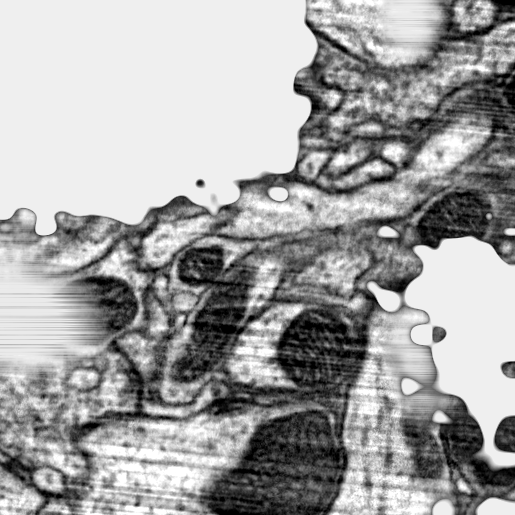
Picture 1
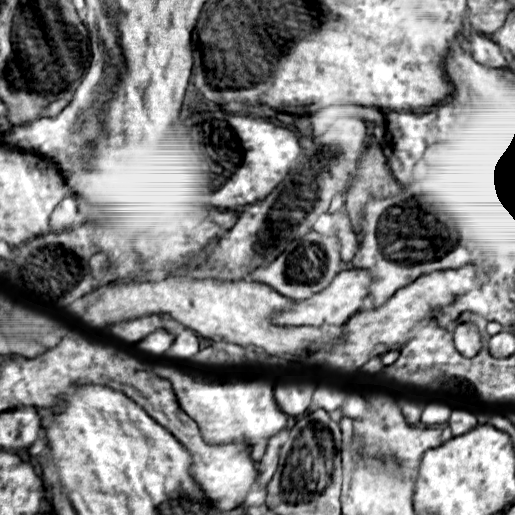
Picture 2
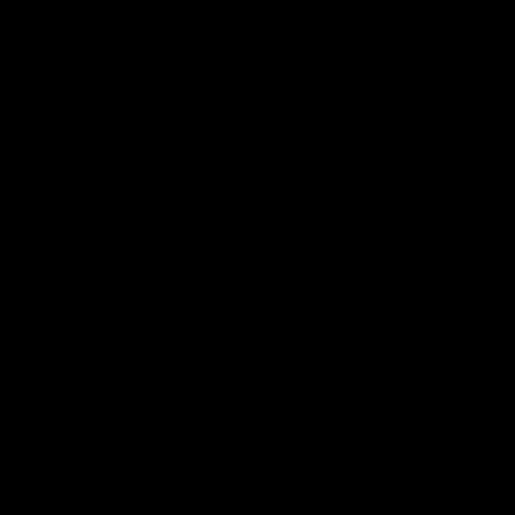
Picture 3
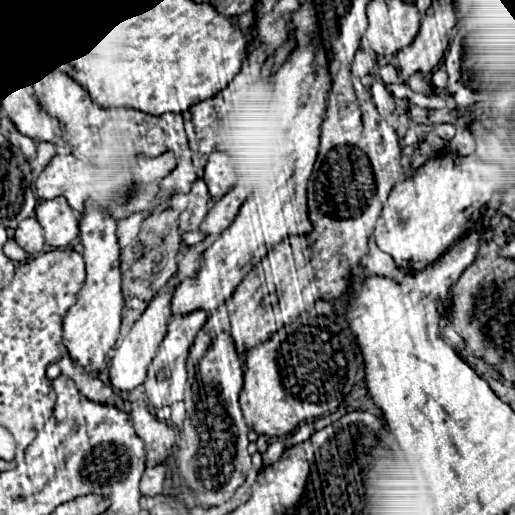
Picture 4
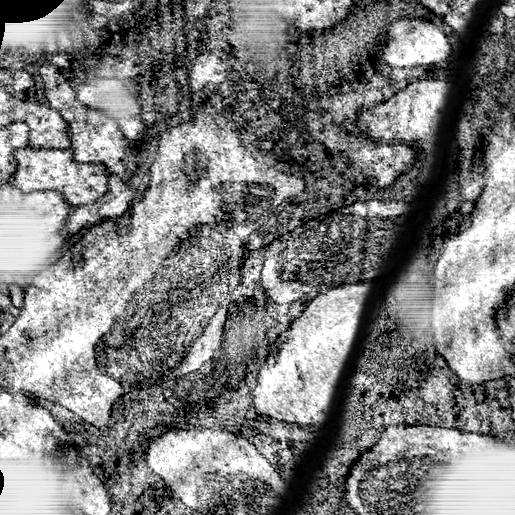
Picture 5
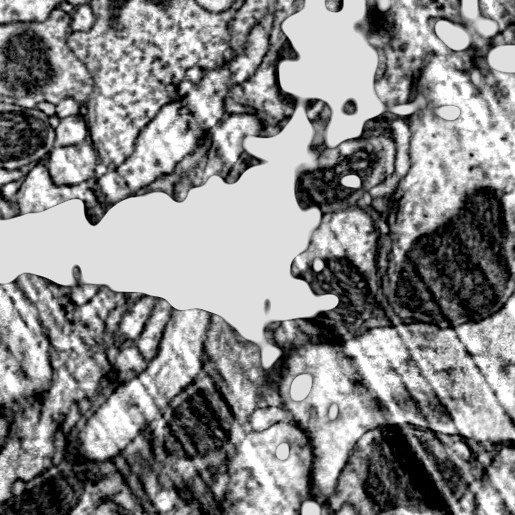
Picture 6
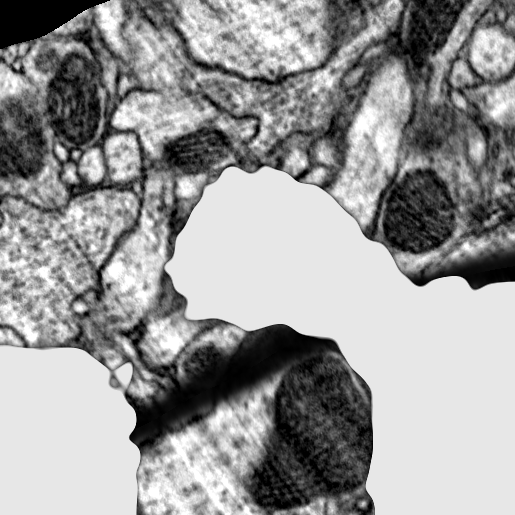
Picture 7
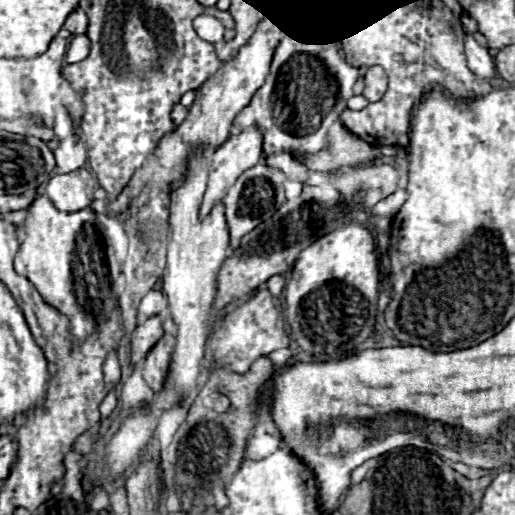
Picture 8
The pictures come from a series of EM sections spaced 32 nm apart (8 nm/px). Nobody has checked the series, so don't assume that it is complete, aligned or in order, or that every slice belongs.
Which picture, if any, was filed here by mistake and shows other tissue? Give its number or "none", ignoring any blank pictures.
5

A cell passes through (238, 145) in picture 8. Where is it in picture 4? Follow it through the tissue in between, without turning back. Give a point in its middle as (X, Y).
(128, 365)

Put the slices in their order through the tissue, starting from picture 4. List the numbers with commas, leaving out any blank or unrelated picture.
4, 7, 6, 1, 2, 8

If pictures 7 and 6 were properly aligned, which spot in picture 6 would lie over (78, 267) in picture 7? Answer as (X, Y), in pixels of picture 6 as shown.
(155, 87)

